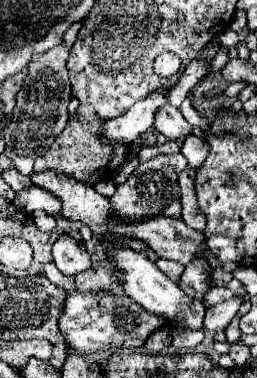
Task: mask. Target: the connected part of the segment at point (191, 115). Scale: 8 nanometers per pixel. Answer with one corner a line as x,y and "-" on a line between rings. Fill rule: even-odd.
189,99
183,101
183,105
181,105
181,113
183,113
183,117
185,117
193,127
199,127
199,129
205,127
205,121
201,121
201,115
191,107
191,101
189,101

